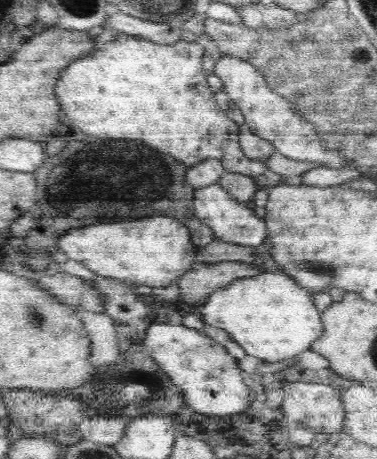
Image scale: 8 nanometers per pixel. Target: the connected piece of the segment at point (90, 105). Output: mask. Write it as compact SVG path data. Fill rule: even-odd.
M126 34L118 35L116 40L103 43L99 48L94 48L93 51L89 52L89 55L82 57L81 59L75 60L72 64L69 64L69 67L61 71L59 80L54 88L54 93L60 107L63 112L69 117L73 126L81 128L83 134L87 136L107 136L107 138L129 138L129 140L143 140L145 144L165 152L165 154L171 154L173 158L181 160L181 163L185 166L192 167L193 165L199 164L201 161L207 159L217 159L221 161L221 164L224 166L226 172L230 173L239 173L248 177L251 177L259 189L267 189L273 187L279 182L283 182L285 178L269 170L269 167L266 165L265 161L261 160L251 160L247 158L240 147L239 142L239 131L240 125L238 125L234 120L231 120L219 107L217 101L215 100L214 94L209 89L209 84L207 83L207 73L203 69L203 55L211 45L205 39L195 38L190 41L179 40L176 44L155 44L151 40L147 40L142 36L127 36Z

